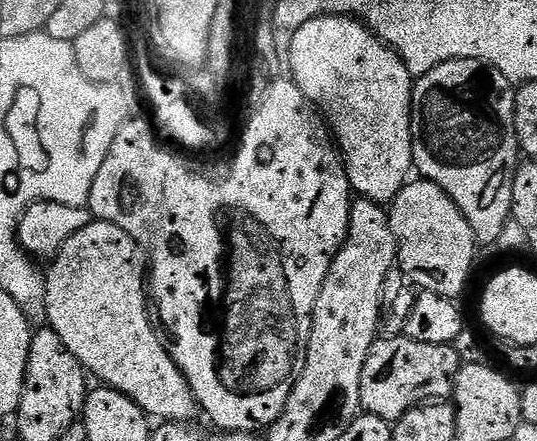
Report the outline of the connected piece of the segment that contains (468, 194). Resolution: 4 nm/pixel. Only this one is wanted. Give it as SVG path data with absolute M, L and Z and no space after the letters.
M449 60L436 70L417 77L414 82L410 129L414 143L414 168L425 179L440 186L460 206L468 226L472 226L475 241L479 245L497 245L500 230L512 218L512 194L514 173L520 163L520 149L516 134L515 85L499 68L485 64L483 60Z

